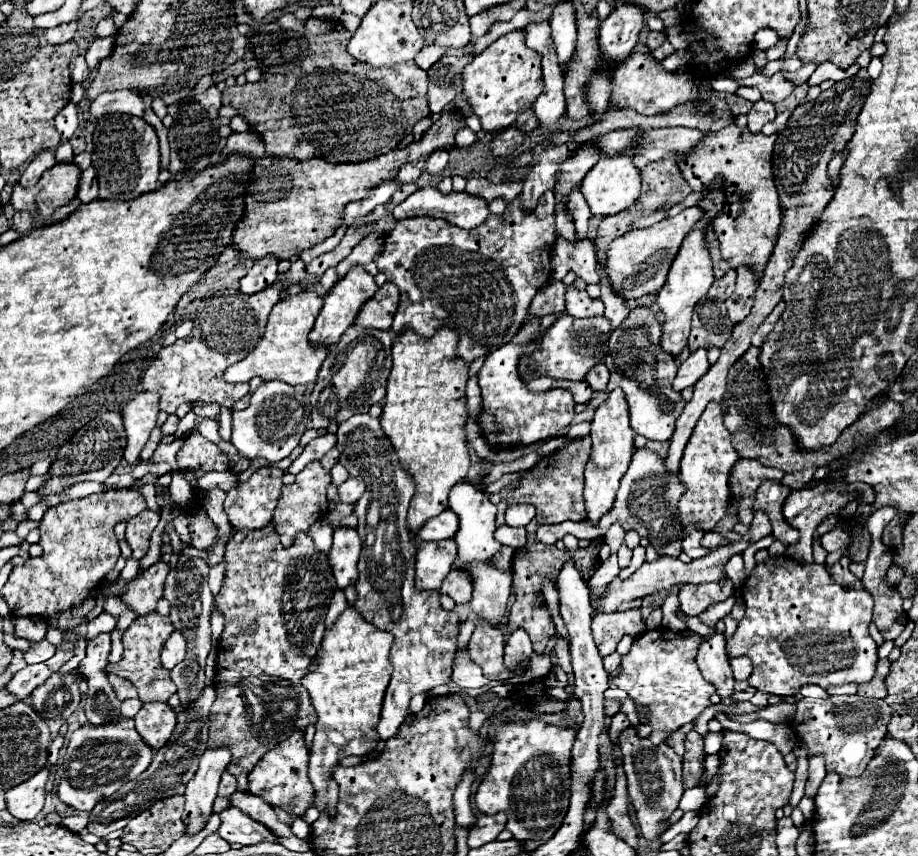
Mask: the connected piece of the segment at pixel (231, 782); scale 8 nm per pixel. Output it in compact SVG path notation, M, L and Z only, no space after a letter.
M224 772L222 774L222 780L220 780L220 790L218 790L218 796L230 796L236 792L236 778L230 774L230 772Z

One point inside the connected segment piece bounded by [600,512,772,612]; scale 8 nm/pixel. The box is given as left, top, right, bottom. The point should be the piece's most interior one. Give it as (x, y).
(665, 572)

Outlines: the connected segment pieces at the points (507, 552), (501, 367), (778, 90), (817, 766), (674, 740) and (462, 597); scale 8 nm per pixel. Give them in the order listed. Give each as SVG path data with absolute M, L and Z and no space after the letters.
M502 548L502 552L500 554L496 554L496 558L492 558L492 566L496 566L496 568L500 568L500 570L510 570L510 566L512 566L512 558L514 558L514 550L512 548Z
M526 322L522 330L512 338L512 342L504 344L502 348L494 350L486 356L486 362L480 376L480 388L484 398L484 408L480 414L480 428L494 448L510 448L510 446L524 446L534 444L544 438L556 436L562 428L570 424L574 418L574 400L568 390L548 390L542 394L534 394L526 388L526 384L518 376L518 360L526 346L538 338L540 322Z
M780 72L774 74L772 78L766 78L762 74L754 74L754 76L746 78L746 80L738 80L738 84L740 86L758 88L762 92L762 98L766 102L772 102L772 104L786 100L792 94L792 90L794 90L794 84L788 82L788 80L784 80L784 76Z
M810 756L810 766L808 766L808 782L806 782L806 796L814 796L820 782L826 776L824 768L824 758L822 756Z
M676 731L670 735L666 740L666 743L673 748L673 750L678 754L678 756L684 756L685 754L685 737L683 733Z
M450 570L450 574L444 578L438 592L450 596L456 604L466 604L466 602L470 602L470 596L472 596L472 582L470 582L468 574Z

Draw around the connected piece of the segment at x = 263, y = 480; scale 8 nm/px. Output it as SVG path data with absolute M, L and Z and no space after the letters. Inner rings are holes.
M276 466L256 470L246 482L228 492L224 510L234 530L260 530L270 524L280 498L284 472Z

